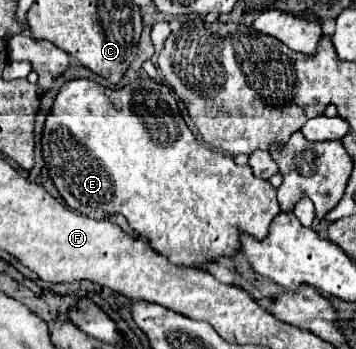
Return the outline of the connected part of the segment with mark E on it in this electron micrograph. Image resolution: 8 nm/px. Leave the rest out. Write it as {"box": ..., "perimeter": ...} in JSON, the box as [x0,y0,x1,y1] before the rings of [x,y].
{"box":[41,78,281,268],"perimeter":[[[73,78],[69,82],[65,82],[55,96],[51,112],[45,118],[43,134],[41,134],[41,148],[43,148],[43,160],[47,164],[49,176],[51,176],[55,188],[59,190],[59,194],[63,196],[65,204],[69,208],[73,208],[81,214],[95,214],[99,210],[109,212],[109,214],[113,214],[113,212],[123,214],[129,220],[129,226],[133,230],[137,230],[141,236],[145,236],[149,240],[149,244],[157,252],[165,254],[173,264],[187,264],[187,266],[197,266],[199,268],[201,264],[213,262],[219,256],[231,256],[239,250],[239,244],[237,244],[239,242],[239,230],[261,240],[261,238],[267,236],[267,228],[269,228],[271,220],[281,212],[281,206],[277,204],[277,188],[273,188],[267,180],[261,180],[259,176],[253,176],[253,168],[249,168],[249,164],[239,166],[239,164],[235,164],[235,160],[231,156],[209,150],[207,146],[201,146],[195,140],[189,126],[185,124],[185,120],[179,112],[179,106],[177,106],[177,98],[173,96],[171,88],[167,88],[167,86],[163,86],[163,84],[159,84],[151,78],[141,78],[139,88],[133,88],[129,84],[125,84],[121,88],[107,88],[107,86],[101,86],[101,84],[91,82],[91,80],[83,80],[83,78]]]}

